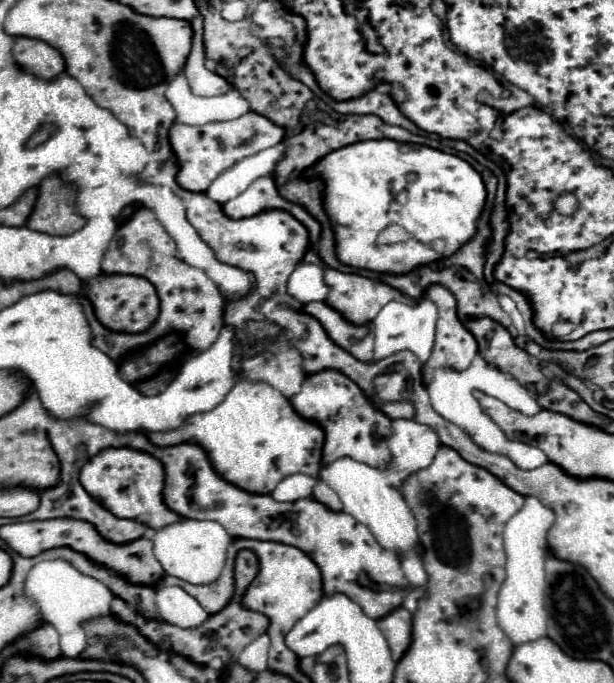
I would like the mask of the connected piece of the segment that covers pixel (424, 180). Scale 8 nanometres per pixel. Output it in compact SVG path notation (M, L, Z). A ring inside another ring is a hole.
M365 140L349 144L327 154L321 162L311 166L305 176L319 176L325 182L323 202L333 222L337 258L353 268L387 274L407 274L419 266L427 266L455 254L475 236L477 220L481 218L487 200L481 174L463 158L429 146L403 144L395 140Z

